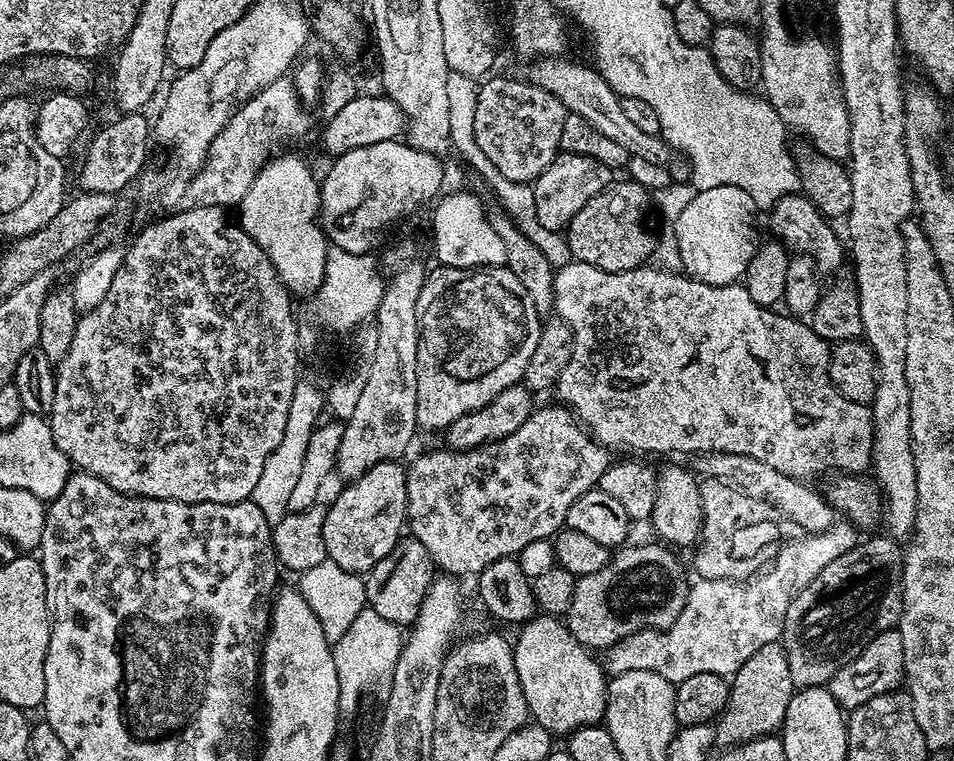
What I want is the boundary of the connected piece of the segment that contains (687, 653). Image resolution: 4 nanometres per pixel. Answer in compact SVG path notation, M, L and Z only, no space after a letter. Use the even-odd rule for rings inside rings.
M837 522L824 532L801 534L795 540L788 541L763 571L743 582L697 579L688 589L686 606L682 606L682 612L671 626L663 630L643 628L641 632L622 638L603 653L603 667L612 676L630 670L650 670L662 674L662 678L666 678L674 686L694 674L718 674L731 678L736 675L742 662L746 662L746 658L754 654L754 650L777 643L783 637L786 610L790 610L792 599L806 586L810 586L810 582L814 582L814 578L818 578L820 571L830 566L834 558L846 554L846 550L850 550L857 542L856 525L851 522Z

